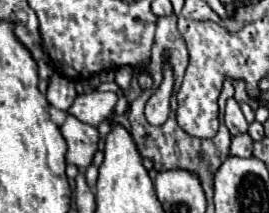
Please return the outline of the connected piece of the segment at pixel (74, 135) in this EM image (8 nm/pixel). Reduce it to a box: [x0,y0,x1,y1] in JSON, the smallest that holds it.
[61,115,99,171]

